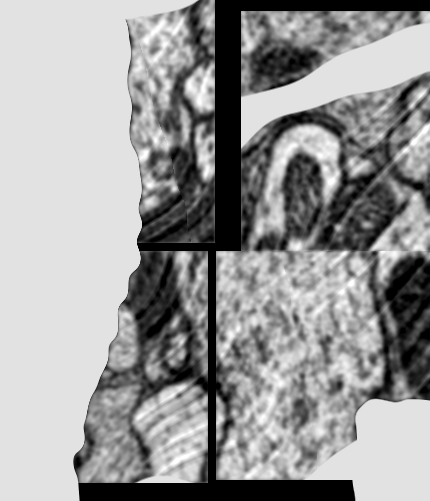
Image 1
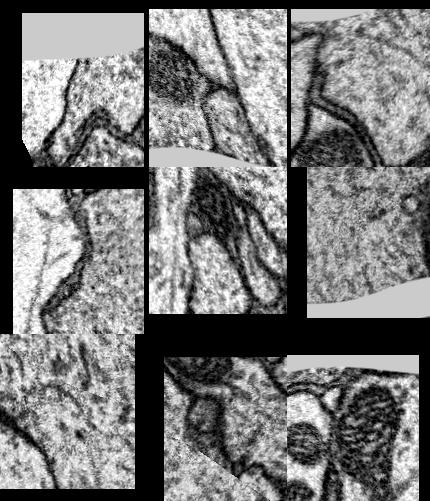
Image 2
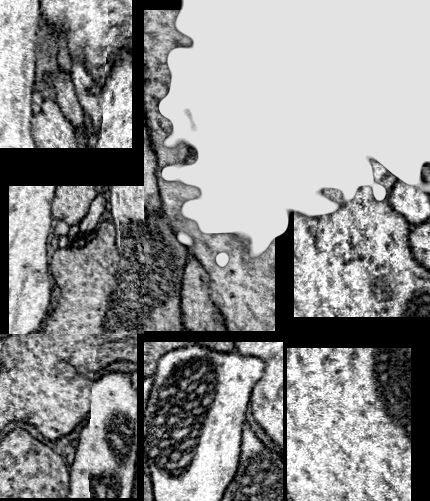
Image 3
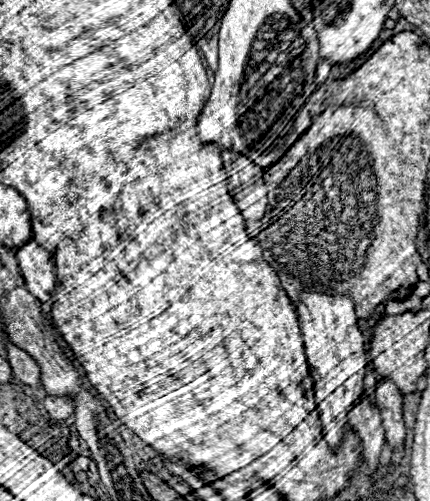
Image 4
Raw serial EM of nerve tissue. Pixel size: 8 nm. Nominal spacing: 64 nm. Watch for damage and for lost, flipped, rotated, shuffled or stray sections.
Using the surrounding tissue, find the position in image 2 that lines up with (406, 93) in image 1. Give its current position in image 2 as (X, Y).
(191, 103)

